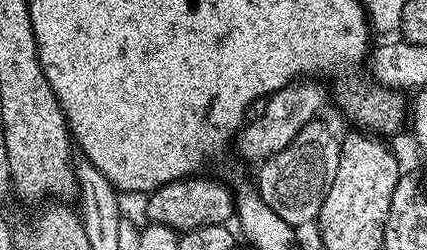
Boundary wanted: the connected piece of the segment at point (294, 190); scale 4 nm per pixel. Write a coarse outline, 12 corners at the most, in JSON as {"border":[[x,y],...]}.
{"border":[[311,121],[260,163],[279,220],[316,223],[335,184],[338,135]]}

